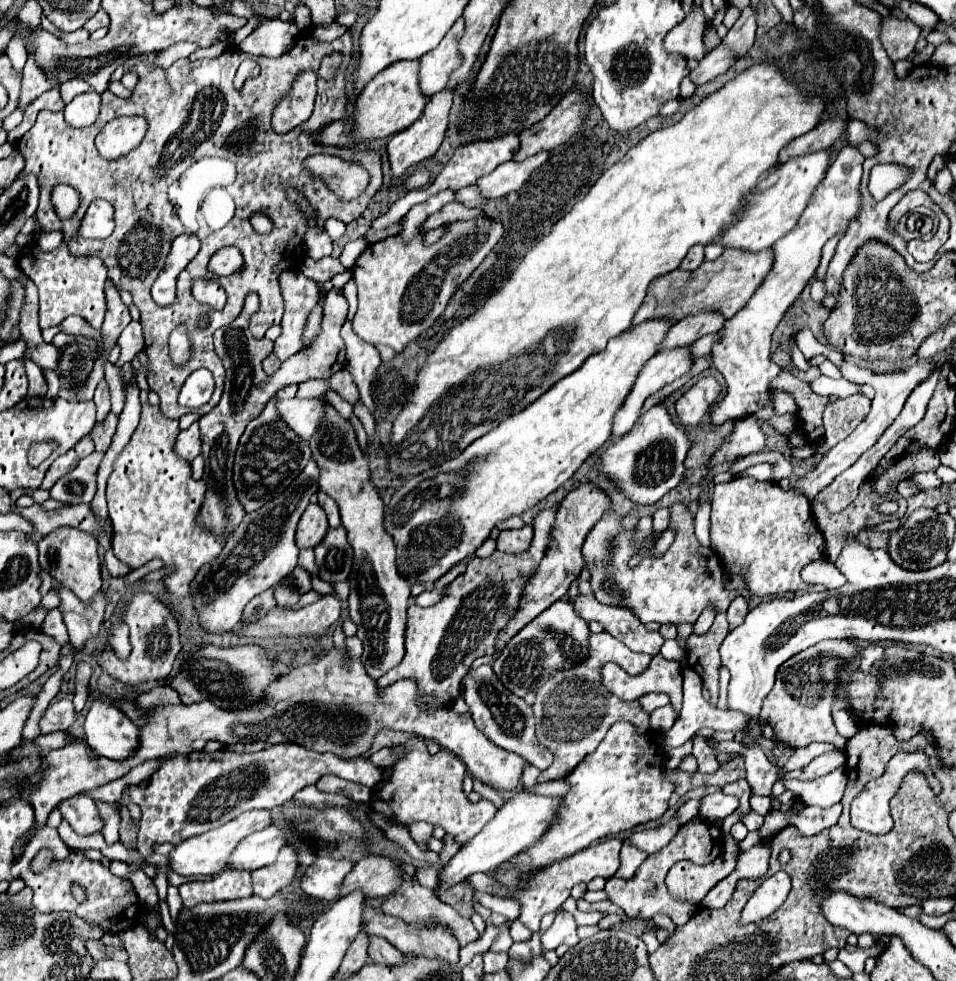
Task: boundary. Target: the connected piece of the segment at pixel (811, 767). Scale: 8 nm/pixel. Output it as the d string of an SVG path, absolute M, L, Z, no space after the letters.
M829 752L815 758L809 765L801 770L784 773L783 779L813 780L825 775L839 767L845 766L847 757L843 753Z

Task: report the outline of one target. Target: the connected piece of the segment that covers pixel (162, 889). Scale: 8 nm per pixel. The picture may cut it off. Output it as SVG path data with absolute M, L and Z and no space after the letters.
M157 867L159 870L156 877L153 879L154 885L157 888L158 897L160 900L166 900L167 898L167 889L168 889L168 880L162 868Z

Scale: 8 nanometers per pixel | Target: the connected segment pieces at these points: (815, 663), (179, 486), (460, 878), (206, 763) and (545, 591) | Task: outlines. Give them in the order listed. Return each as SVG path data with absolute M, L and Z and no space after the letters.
M833 639L821 641L785 661L777 671L773 691L763 701L761 725L765 737L775 743L789 743L793 749L805 747L813 741L823 741L835 745L837 749L845 749L847 739L835 731L831 707L837 701L833 697L833 691L837 687L837 671L845 661L851 661L855 653L857 647L849 639Z
M145 403L139 427L135 429L125 449L113 461L113 473L107 481L107 501L109 519L113 523L113 553L131 569L137 569L157 557L163 559L167 567L175 567L175 571L163 579L167 591L175 597L187 597L191 593L189 583L205 563L213 561L221 553L227 535L213 535L201 523L197 523L197 513L205 501L205 481L195 481L191 477L191 463L177 457L173 445L179 433L179 419L169 419L161 413L159 407Z
M519 791L515 797L505 801L497 809L495 817L473 839L469 839L451 857L451 861L441 869L435 895L439 897L441 891L445 891L445 889L449 889L449 887L453 887L457 883L463 883L473 873L479 873L479 871L487 873L487 871L497 869L497 865L509 861L519 851L529 849L531 845L535 845L537 839L545 833L545 829L549 829L551 821L555 819L559 801L561 801L559 797L541 797L541 795L533 795L533 793L527 793L527 791Z
M293 743L271 745L259 753L235 753L231 749L215 753L195 751L189 755L177 753L153 773L145 789L129 789L131 801L141 809L137 851L141 857L149 857L155 843L177 845L235 819L239 813L279 807L303 787L315 785L323 775L337 775L365 787L375 787L383 779L383 771L368 759L339 759L333 753L315 753Z
M593 483L581 485L579 489L571 491L563 499L563 503L559 505L557 517L555 517L555 525L551 529L551 537L549 537L549 545L545 549L545 557L541 559L541 563L537 567L537 573L533 573L533 577L525 583L517 613L511 617L509 625L505 625L505 629L501 629L501 633L497 635L497 653L495 653L495 657L499 657L499 653L505 649L507 641L511 637L515 637L529 621L533 621L539 613L543 613L555 601L559 601L559 599L563 599L567 595L571 583L579 577L579 573L583 569L581 545L583 545L587 533L591 531L591 527L609 509L609 505L611 505L611 501L607 499L607 495L601 489L597 489Z

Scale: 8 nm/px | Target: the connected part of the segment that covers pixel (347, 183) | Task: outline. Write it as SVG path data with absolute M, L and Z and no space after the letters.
M317 154L305 159L305 165L315 175L323 177L327 187L345 201L355 199L369 183L369 175L365 173L365 169L355 163L349 165L339 157Z

